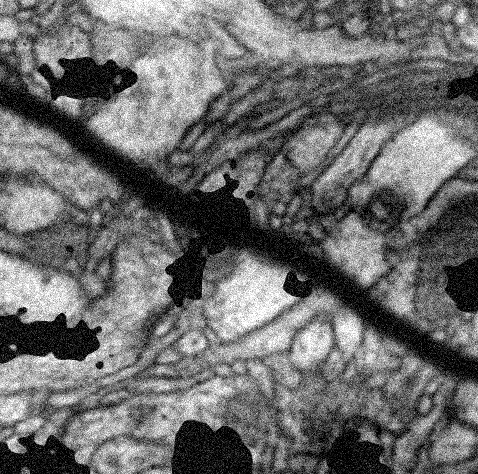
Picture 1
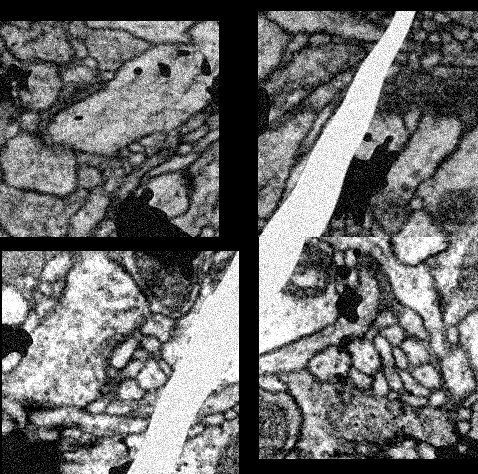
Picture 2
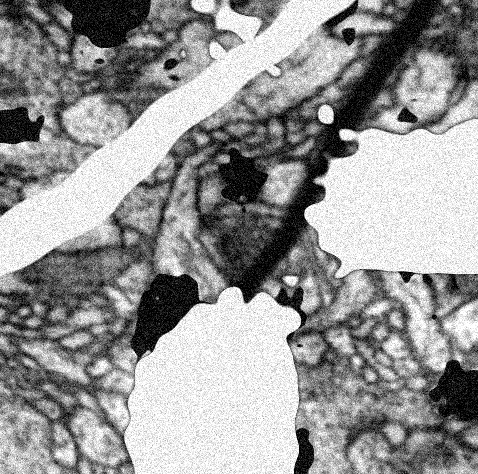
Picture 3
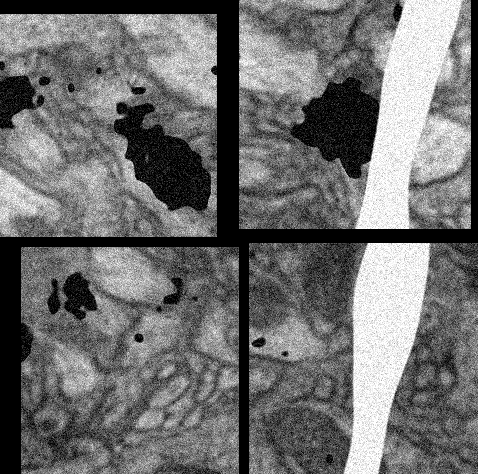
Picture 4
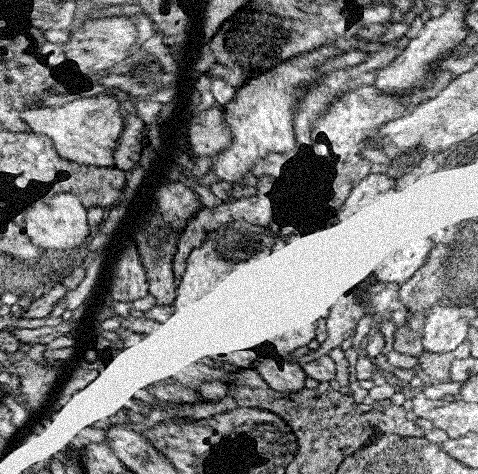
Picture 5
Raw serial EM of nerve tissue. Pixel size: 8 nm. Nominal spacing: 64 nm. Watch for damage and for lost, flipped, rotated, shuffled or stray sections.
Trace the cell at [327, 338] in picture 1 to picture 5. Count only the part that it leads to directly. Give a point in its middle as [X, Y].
[284, 377]

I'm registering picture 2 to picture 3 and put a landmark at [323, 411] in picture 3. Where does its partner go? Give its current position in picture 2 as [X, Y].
[344, 427]

